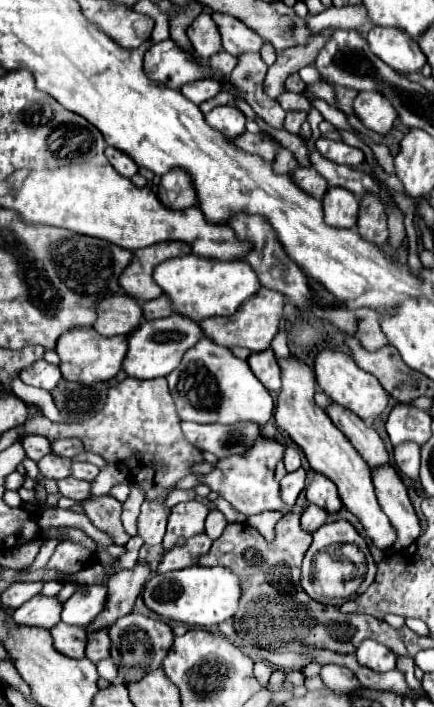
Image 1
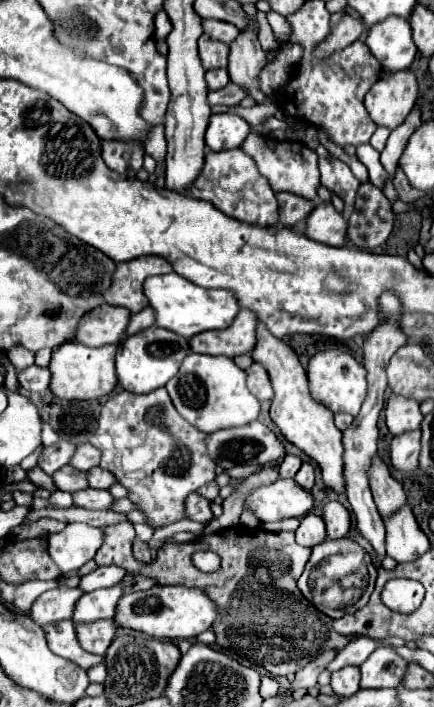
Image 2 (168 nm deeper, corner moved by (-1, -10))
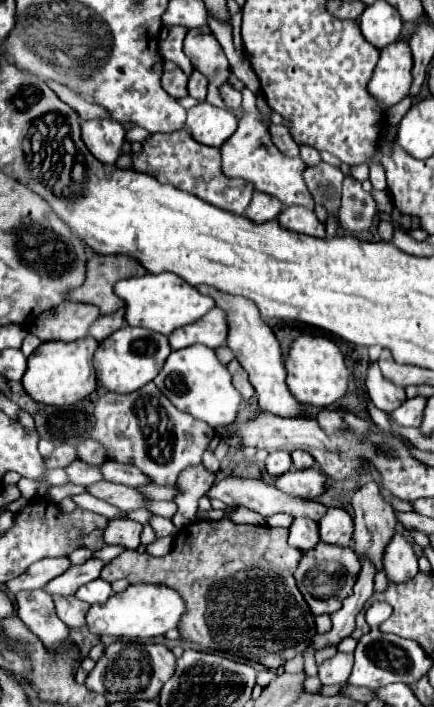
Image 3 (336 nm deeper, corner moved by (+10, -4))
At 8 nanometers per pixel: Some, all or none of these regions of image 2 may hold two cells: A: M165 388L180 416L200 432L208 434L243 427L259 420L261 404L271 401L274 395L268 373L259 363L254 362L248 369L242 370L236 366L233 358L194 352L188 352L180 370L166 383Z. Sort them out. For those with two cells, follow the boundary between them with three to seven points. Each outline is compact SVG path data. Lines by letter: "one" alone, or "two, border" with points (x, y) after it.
A: two, border (245, 370), (246, 387), (261, 403)

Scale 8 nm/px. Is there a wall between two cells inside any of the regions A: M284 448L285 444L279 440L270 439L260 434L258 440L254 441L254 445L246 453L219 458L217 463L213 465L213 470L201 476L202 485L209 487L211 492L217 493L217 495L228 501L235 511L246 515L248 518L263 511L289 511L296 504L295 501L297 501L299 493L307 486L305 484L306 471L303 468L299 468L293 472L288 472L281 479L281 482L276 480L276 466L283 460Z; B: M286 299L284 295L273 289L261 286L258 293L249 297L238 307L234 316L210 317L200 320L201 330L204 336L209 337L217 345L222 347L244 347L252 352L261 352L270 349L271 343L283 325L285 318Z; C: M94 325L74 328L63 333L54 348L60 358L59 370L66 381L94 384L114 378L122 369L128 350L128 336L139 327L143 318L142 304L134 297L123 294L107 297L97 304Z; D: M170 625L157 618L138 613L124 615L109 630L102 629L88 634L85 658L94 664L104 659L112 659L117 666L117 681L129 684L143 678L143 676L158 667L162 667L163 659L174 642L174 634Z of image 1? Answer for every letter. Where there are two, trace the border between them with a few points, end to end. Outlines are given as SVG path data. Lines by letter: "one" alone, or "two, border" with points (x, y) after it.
A: two, border (280, 482), (279, 496), (284, 510)
B: one
C: two, border (92, 326), (97, 332), (105, 336), (116, 334), (127, 336)
D: two, border (108, 630), (110, 644), (111, 657)

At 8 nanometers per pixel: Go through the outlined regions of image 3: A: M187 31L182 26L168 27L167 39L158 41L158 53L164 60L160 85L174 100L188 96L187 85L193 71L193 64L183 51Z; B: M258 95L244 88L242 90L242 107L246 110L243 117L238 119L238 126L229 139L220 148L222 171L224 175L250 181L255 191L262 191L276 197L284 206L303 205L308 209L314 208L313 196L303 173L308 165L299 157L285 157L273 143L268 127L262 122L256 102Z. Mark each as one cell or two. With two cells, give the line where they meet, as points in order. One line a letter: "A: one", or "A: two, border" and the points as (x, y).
A: two, border (164, 60), (172, 60), (188, 75)
B: one

